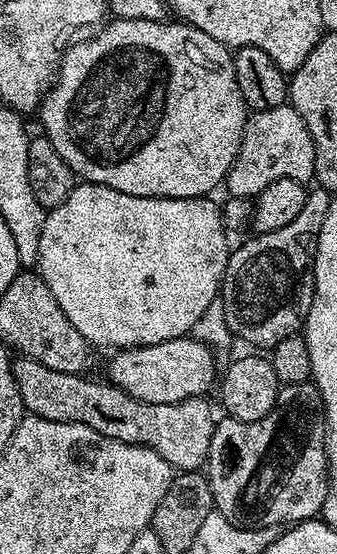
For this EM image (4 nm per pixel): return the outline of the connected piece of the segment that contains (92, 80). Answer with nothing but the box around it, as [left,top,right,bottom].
[43,19,249,198]

